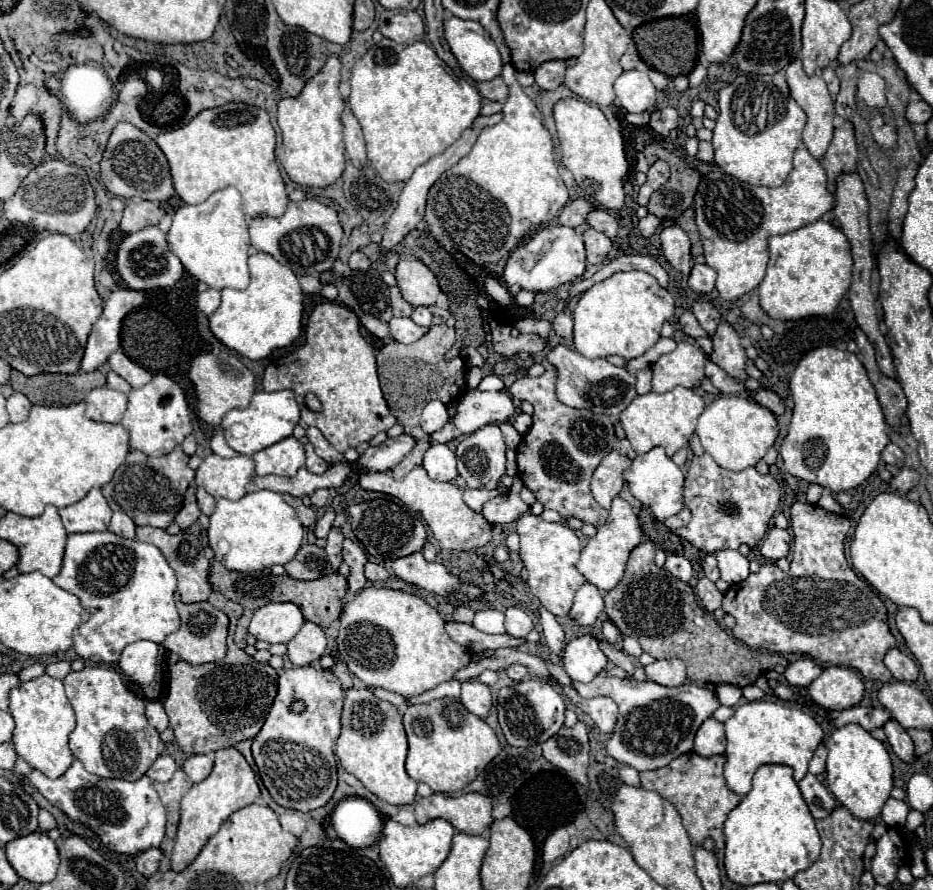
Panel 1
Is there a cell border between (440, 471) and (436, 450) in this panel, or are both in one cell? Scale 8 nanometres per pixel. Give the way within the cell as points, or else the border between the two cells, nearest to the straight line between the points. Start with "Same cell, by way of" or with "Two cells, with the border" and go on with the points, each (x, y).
Same cell, by way of (440, 461)

